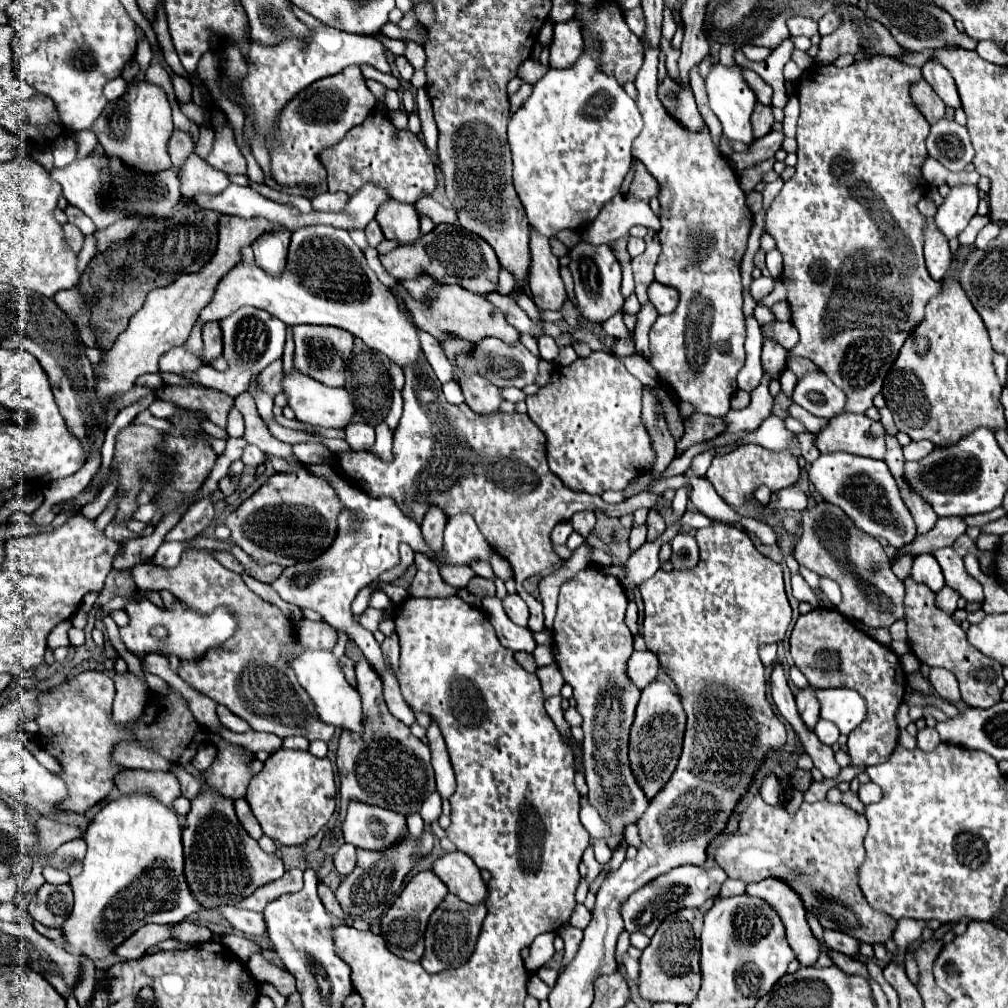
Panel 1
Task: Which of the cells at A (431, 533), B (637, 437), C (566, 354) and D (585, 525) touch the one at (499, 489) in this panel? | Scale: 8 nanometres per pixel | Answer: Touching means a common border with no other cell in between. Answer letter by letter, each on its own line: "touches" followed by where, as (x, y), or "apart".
A: touches (435, 506)
B: touches (548, 463)
C: apart
D: touches (580, 511)

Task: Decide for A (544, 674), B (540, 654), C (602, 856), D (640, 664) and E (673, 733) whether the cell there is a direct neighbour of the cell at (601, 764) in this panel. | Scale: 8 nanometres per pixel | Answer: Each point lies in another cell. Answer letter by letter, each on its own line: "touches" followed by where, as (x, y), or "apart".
A: touches (560, 670)
B: touches (552, 653)
C: touches (608, 846)
D: touches (628, 676)
E: touches (627, 752)

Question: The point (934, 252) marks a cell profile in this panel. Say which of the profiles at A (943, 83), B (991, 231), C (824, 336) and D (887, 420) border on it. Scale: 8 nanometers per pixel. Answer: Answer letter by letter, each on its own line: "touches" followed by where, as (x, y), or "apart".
A: apart
B: apart
C: touches (923, 255)
D: apart

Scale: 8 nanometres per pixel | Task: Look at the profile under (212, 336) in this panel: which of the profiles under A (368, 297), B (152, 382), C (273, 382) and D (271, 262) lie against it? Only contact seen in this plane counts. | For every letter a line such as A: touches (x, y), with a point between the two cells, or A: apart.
A: touches (211, 320)
B: apart
C: apart
D: apart

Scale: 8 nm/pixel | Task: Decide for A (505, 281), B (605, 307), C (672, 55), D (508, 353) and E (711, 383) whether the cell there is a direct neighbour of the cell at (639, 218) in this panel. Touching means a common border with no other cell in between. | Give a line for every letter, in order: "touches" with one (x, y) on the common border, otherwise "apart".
A: apart
B: touches (594, 244)
C: apart
D: apart
E: touches (659, 223)

